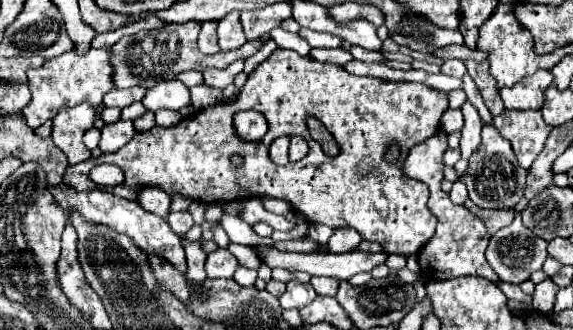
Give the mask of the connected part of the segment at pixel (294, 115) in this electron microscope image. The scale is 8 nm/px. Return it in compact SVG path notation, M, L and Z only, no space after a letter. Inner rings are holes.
M278 47L264 63L260 63L248 75L246 85L240 89L234 101L218 103L190 117L184 117L174 127L152 127L150 131L136 133L134 139L116 153L110 153L110 155L102 153L96 159L90 157L78 165L70 165L64 173L64 183L76 191L90 191L96 187L88 177L90 169L96 167L98 163L112 163L124 171L126 179L122 185L106 187L106 189L130 201L138 199L138 191L142 187L160 187L168 195L184 195L200 203L230 203L230 201L248 199L248 197L274 197L274 199L288 201L292 209L298 215L302 215L308 223L328 225L332 229L352 227L362 235L362 239L380 243L386 253L414 255L428 243L428 239L436 231L436 219L426 207L430 191L426 189L426 183L408 179L402 167L398 167L398 163L386 163L382 155L386 155L386 147L390 143L402 143L402 155L406 157L410 147L426 141L430 135L434 135L434 131L438 131L440 117L444 115L446 109L448 109L446 91L426 87L424 83L392 83L392 81L382 81L374 77L356 77L356 75L350 75L340 65L320 63L312 57L300 57L298 53L290 49ZM242 109L254 109L266 117L268 133L264 135L264 139L248 143L236 135L232 127L232 119L236 111L242 111ZM308 117L316 117L318 121L322 121L324 127L334 135L334 139L340 145L338 157L328 159L328 155L320 149L320 145L310 137L308 125L306 125ZM282 135L286 137L300 135L302 139L306 139L310 145L308 155L302 161L288 163L284 167L270 163L268 145L270 141ZM232 155L240 155L244 159L240 167L230 163Z

